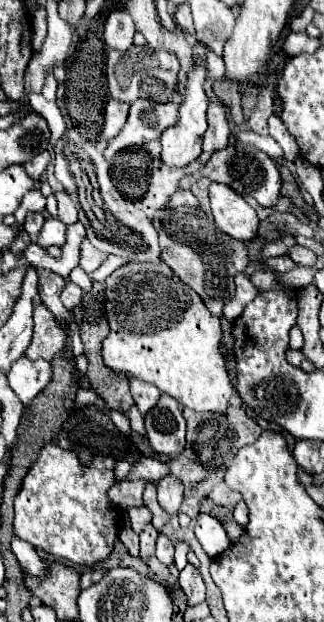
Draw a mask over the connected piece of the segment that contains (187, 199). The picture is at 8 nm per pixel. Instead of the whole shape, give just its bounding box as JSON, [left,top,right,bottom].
[168,191,200,209]

